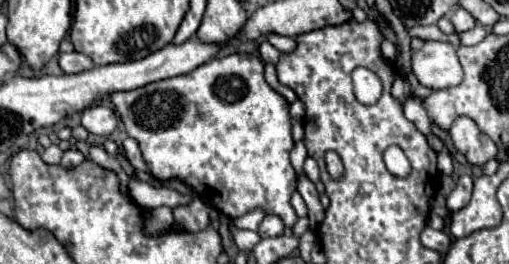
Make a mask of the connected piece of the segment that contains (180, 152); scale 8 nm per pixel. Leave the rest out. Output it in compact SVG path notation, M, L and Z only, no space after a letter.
M230 54L212 58L188 74L128 92L114 92L108 98L122 116L128 136L138 142L154 178L182 180L208 206L224 212L228 218L240 218L254 208L266 208L268 214L280 216L286 226L298 222L290 204L290 196L296 192L296 174L290 164L290 150L294 146L290 104L268 86L264 80L264 62L258 56Z

